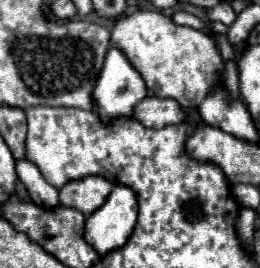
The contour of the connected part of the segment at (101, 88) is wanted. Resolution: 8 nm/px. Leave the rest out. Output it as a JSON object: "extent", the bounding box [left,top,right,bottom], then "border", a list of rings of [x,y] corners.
{"extent":[92,47,148,123],"border":[[[110,47],[108,53],[106,53],[102,71],[100,71],[100,75],[98,75],[96,83],[94,83],[94,91],[92,91],[94,113],[98,115],[98,119],[102,123],[108,123],[108,121],[118,119],[118,117],[132,117],[136,103],[140,103],[146,95],[148,95],[146,83],[140,77],[140,73],[128,63],[126,55],[120,49]]]}

